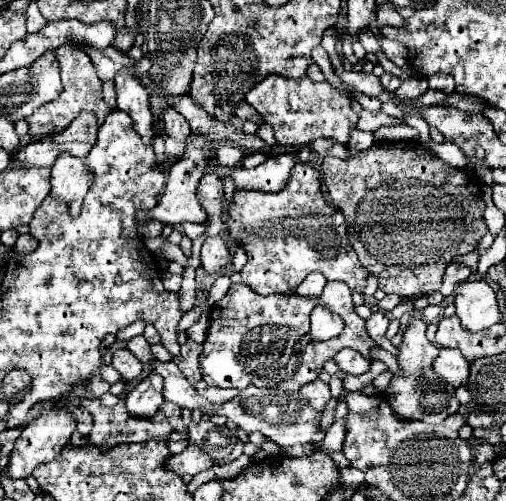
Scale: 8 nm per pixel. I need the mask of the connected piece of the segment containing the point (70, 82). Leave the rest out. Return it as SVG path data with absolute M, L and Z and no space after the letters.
M63 44L57 48L57 58L61 64L61 80L63 80L63 92L59 94L59 98L43 104L33 116L29 116L29 134L51 134L57 130L67 128L83 110L95 112L99 118L99 124L105 120L105 116L113 110L111 106L105 104L103 94L101 94L101 80L95 74L95 66L91 62L91 58L81 52L79 48L73 48L71 44Z

